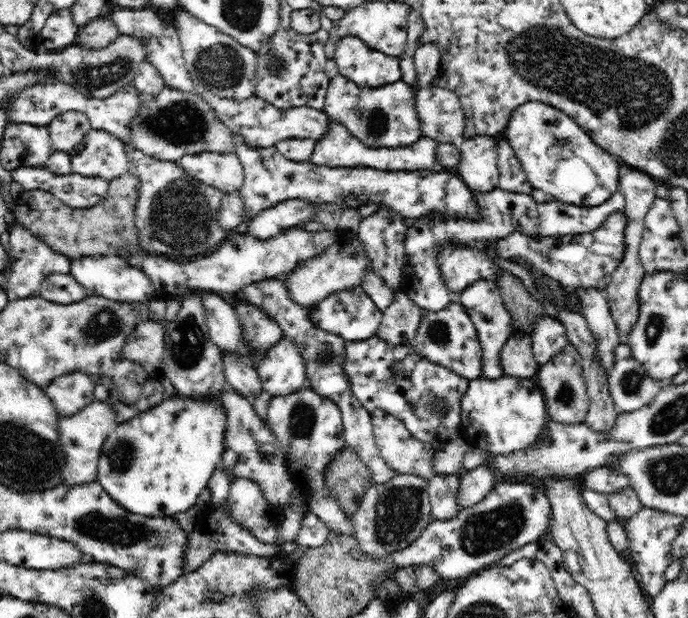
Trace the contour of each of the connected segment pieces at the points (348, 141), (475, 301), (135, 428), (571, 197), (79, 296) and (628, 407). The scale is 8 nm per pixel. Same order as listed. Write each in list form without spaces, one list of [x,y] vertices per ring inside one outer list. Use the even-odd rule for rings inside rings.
[[[330,121],[325,135],[315,140],[314,150],[307,160],[314,165],[323,165],[330,168],[336,167],[364,167],[384,170],[386,172],[398,172],[400,170],[432,170],[433,172],[446,172],[436,160],[436,146],[438,141],[422,135],[415,143],[405,147],[372,148],[360,142],[348,129],[336,121]]]
[[[482,278],[482,280],[477,280],[474,284],[465,288],[459,295],[459,304],[462,304],[466,308],[477,330],[477,337],[480,341],[480,348],[482,349],[482,376],[490,380],[506,376],[507,374],[502,371],[500,364],[500,352],[504,344],[506,344],[506,341],[518,332],[513,326],[511,315],[503,304],[498,285],[496,285],[494,279],[486,280]]]
[[[218,394],[218,398],[210,398],[210,400],[196,400],[195,398],[182,398],[175,395],[174,397],[168,397],[162,400],[160,404],[156,404],[141,412],[138,416],[131,418],[129,421],[118,423],[114,426],[104,439],[101,452],[98,457],[96,480],[100,486],[110,495],[112,500],[115,500],[122,508],[133,512],[134,514],[142,514],[144,516],[173,516],[178,512],[184,512],[191,506],[197,504],[198,497],[201,495],[202,490],[207,488],[209,478],[213,475],[214,469],[220,465],[222,460],[222,454],[227,450],[224,445],[223,436],[225,431],[227,420],[225,419],[225,412],[221,407],[221,394]]]
[[[530,101],[521,104],[512,112],[505,128],[505,139],[514,149],[515,155],[533,189],[539,189],[565,204],[594,207],[604,204],[619,191],[619,176],[623,169],[614,160],[615,156],[600,148],[592,137],[578,126],[578,123],[565,112],[544,102]]]
[[[52,273],[40,285],[40,297],[46,301],[68,305],[82,302],[87,290],[69,273]]]
[[[619,344],[615,348],[614,366],[610,368],[610,374],[607,374],[609,393],[614,401],[616,412],[634,412],[639,408],[650,404],[651,400],[660,392],[660,388],[666,385],[666,382],[653,379],[646,369],[642,367],[631,354],[630,348],[626,344]]]

